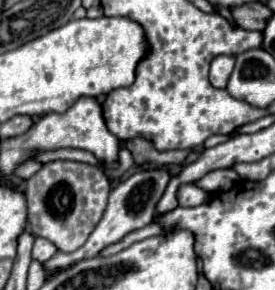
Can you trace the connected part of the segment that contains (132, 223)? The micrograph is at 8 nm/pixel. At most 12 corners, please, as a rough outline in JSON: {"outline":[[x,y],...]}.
{"outline":[[134,172],[112,192],[86,244],[44,268],[66,270],[152,222],[170,174]]}

